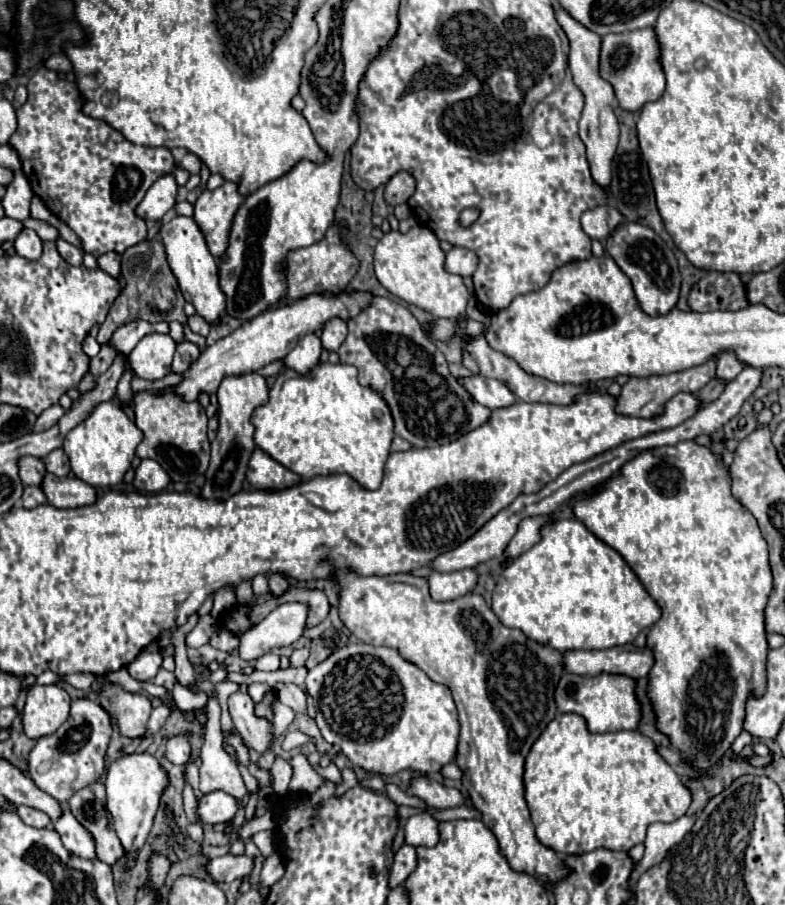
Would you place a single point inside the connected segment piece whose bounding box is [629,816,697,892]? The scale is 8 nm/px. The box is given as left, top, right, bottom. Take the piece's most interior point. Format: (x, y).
(660, 837)

